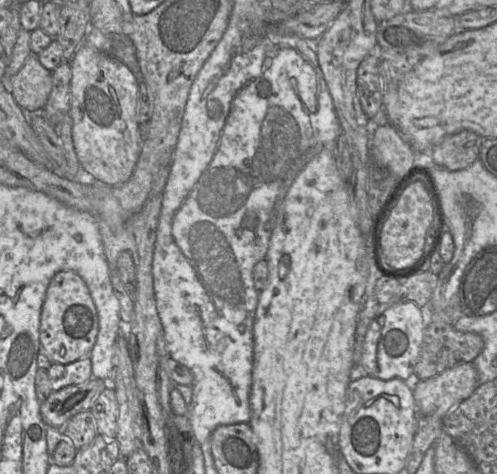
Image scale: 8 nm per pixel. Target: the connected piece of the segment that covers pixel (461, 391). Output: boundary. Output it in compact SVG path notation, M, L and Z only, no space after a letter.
M462 363L428 379L414 379L412 391L419 414L445 417L479 386L473 363Z

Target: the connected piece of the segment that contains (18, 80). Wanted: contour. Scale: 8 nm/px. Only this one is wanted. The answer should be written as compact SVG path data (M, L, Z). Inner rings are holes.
M31 54L10 81L9 90L23 111L39 113L52 90L52 72L40 63L37 55Z

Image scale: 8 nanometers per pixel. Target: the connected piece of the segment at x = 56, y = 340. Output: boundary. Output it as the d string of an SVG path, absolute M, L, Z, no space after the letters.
M72 270L56 273L48 285L41 310L39 353L43 353L52 364L68 364L84 357L90 358L98 331L97 310L84 280Z

